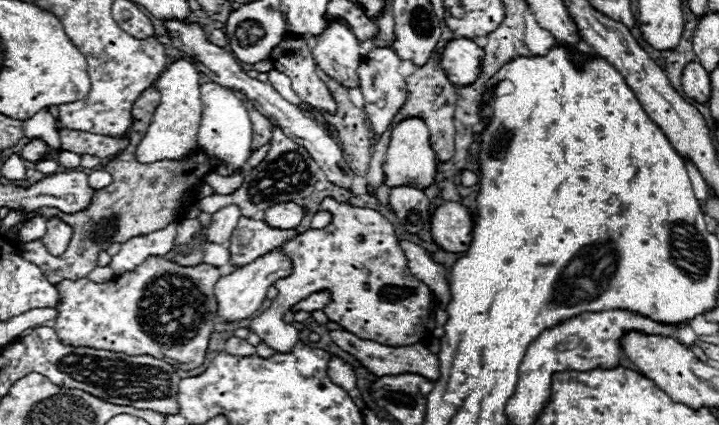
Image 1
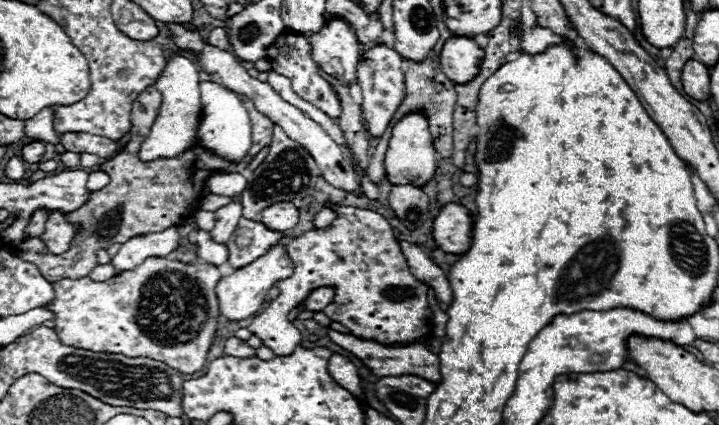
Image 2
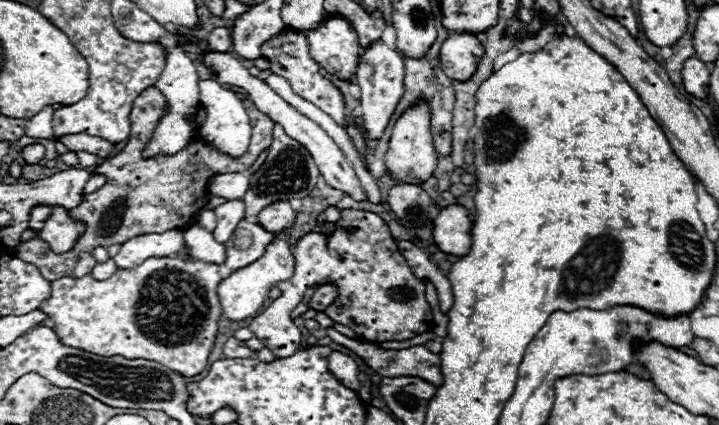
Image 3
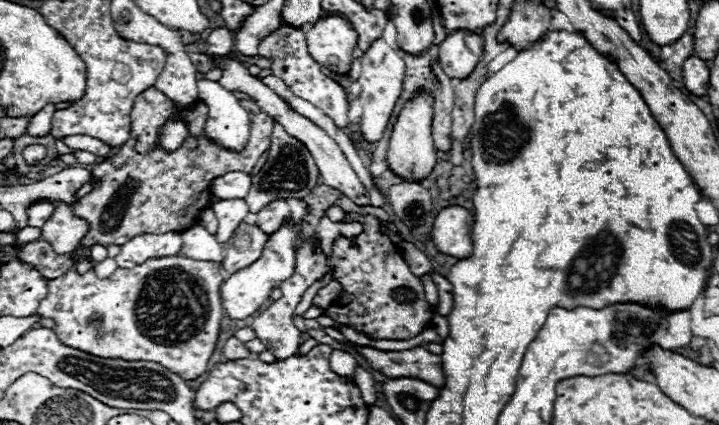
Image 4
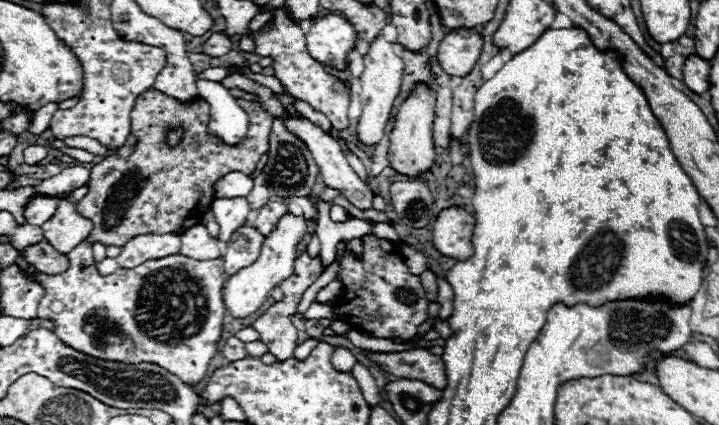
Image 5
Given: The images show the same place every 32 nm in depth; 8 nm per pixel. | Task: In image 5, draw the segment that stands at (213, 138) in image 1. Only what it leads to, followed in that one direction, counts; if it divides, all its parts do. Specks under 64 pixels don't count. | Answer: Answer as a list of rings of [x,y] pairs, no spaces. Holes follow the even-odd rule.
[[[198,80],[198,96],[210,102],[210,132],[226,144],[238,144],[248,132],[248,114],[236,104],[236,98],[220,82]]]

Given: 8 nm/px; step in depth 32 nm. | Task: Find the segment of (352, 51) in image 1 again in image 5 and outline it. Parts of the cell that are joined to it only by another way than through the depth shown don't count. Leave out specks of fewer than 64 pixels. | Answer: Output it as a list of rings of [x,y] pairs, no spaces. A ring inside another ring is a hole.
[[[324,12],[310,20],[306,48],[314,60],[342,70],[346,66],[346,52],[354,48],[354,42],[356,32],[342,14]]]

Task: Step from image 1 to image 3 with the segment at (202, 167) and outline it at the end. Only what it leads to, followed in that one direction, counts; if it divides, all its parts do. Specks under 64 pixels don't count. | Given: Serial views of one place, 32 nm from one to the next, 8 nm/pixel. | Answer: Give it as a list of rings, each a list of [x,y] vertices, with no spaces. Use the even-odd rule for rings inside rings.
[[[150,86],[146,88],[132,106],[132,132],[128,136],[128,142],[124,148],[104,160],[102,164],[96,166],[96,174],[106,176],[106,184],[98,188],[92,194],[86,194],[82,204],[78,204],[70,214],[76,220],[86,222],[86,232],[78,238],[76,246],[66,252],[66,254],[55,254],[48,244],[40,238],[24,242],[15,248],[15,256],[20,260],[26,260],[34,264],[46,280],[58,280],[62,276],[84,276],[96,266],[96,260],[92,258],[92,250],[96,246],[108,248],[110,244],[124,244],[126,240],[138,236],[138,234],[160,234],[166,230],[182,230],[188,224],[196,222],[198,212],[206,204],[208,198],[208,182],[210,178],[218,174],[228,174],[228,172],[248,172],[250,166],[256,162],[260,152],[264,152],[270,146],[272,140],[272,128],[274,122],[262,114],[250,100],[242,102],[244,108],[250,114],[252,120],[252,136],[250,136],[250,146],[240,158],[232,158],[214,146],[206,144],[200,138],[200,128],[206,120],[206,108],[198,106],[194,114],[194,138],[182,148],[180,152],[166,156],[166,154],[156,154],[152,158],[144,158],[142,152],[146,144],[152,140],[154,128],[162,120],[166,112],[166,98],[160,94],[158,88]]]

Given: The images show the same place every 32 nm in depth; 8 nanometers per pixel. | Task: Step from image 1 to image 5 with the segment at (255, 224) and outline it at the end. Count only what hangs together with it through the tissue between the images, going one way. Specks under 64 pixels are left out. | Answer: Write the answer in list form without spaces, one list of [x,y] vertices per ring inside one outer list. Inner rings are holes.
[[[242,226],[234,232],[234,236],[226,242],[226,252],[224,252],[224,272],[232,276],[240,268],[250,266],[258,254],[260,246],[264,242],[264,236],[254,230],[252,226]]]

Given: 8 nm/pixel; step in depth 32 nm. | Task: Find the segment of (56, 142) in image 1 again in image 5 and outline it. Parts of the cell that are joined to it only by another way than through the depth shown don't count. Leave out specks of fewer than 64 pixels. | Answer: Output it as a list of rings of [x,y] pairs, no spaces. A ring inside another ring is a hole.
[[[50,102],[50,104],[42,106],[42,108],[34,114],[28,130],[34,132],[34,134],[42,134],[42,132],[50,126],[50,120],[52,120],[52,116],[54,116],[56,110],[58,110],[58,104],[56,104],[56,102]]]

